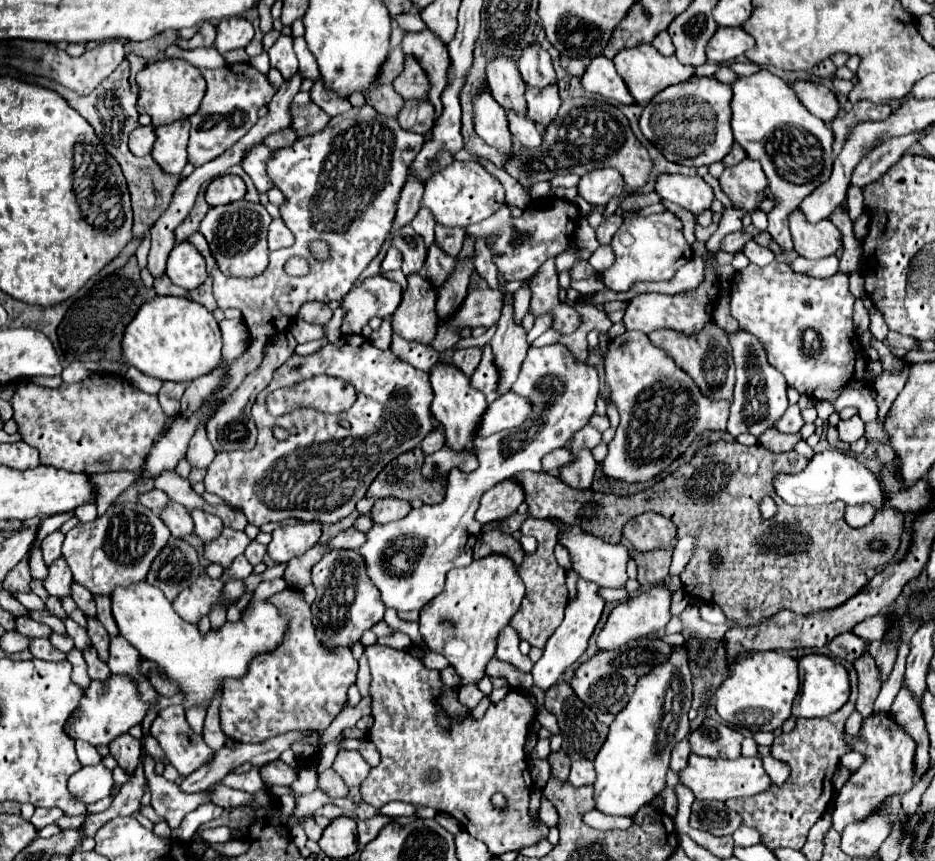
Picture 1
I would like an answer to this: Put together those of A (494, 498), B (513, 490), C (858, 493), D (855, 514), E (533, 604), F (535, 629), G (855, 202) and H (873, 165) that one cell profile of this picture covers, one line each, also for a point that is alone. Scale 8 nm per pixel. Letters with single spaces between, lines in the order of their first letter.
A B
C
D
E F
G
H

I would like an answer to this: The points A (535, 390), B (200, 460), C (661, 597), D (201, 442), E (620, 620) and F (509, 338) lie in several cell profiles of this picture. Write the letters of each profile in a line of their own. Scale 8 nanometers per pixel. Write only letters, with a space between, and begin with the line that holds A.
A
B D
C E
F

